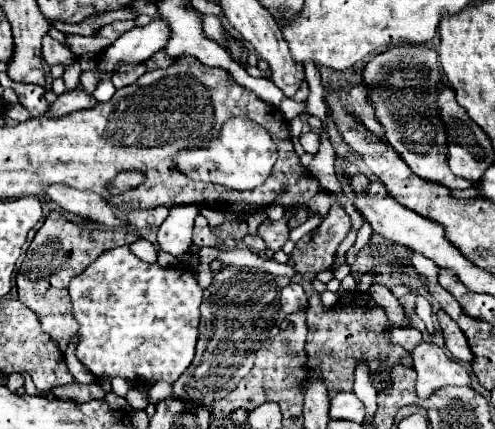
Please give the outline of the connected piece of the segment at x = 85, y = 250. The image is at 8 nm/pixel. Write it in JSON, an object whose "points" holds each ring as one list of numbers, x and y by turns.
{"points":[[50,212,36,232,34,240,26,250,26,258,18,270,16,286,18,300,22,300,30,310,34,310,42,322,42,330,48,332,62,350,66,350,70,336,78,332,78,322,74,320,68,296,68,284,72,278,82,274,102,252,110,248,132,244,138,240,138,234,130,234,124,230,98,230,80,224,72,224,64,214]]}

